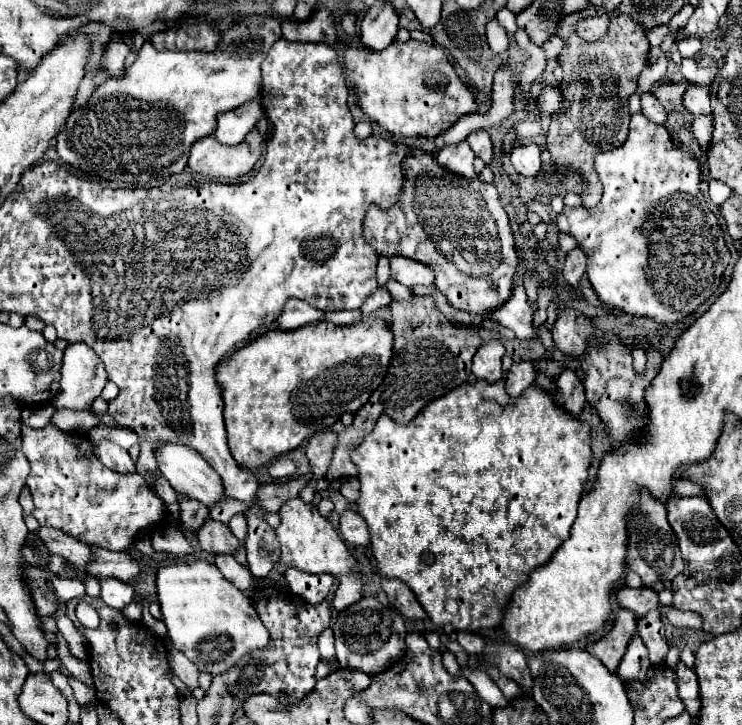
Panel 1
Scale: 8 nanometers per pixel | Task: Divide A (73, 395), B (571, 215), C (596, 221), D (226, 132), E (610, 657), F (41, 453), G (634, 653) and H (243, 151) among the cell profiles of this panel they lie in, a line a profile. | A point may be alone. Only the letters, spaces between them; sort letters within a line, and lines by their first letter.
A
B C
D
E
F
G
H

